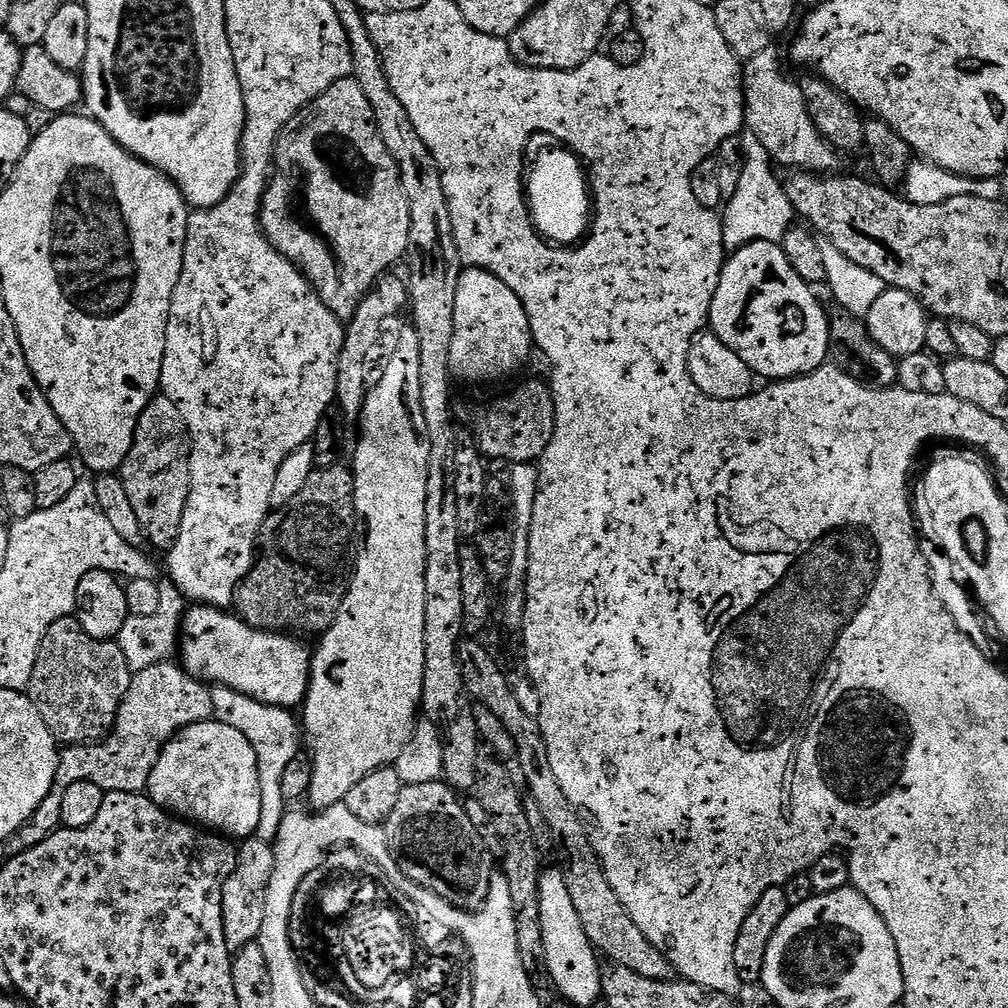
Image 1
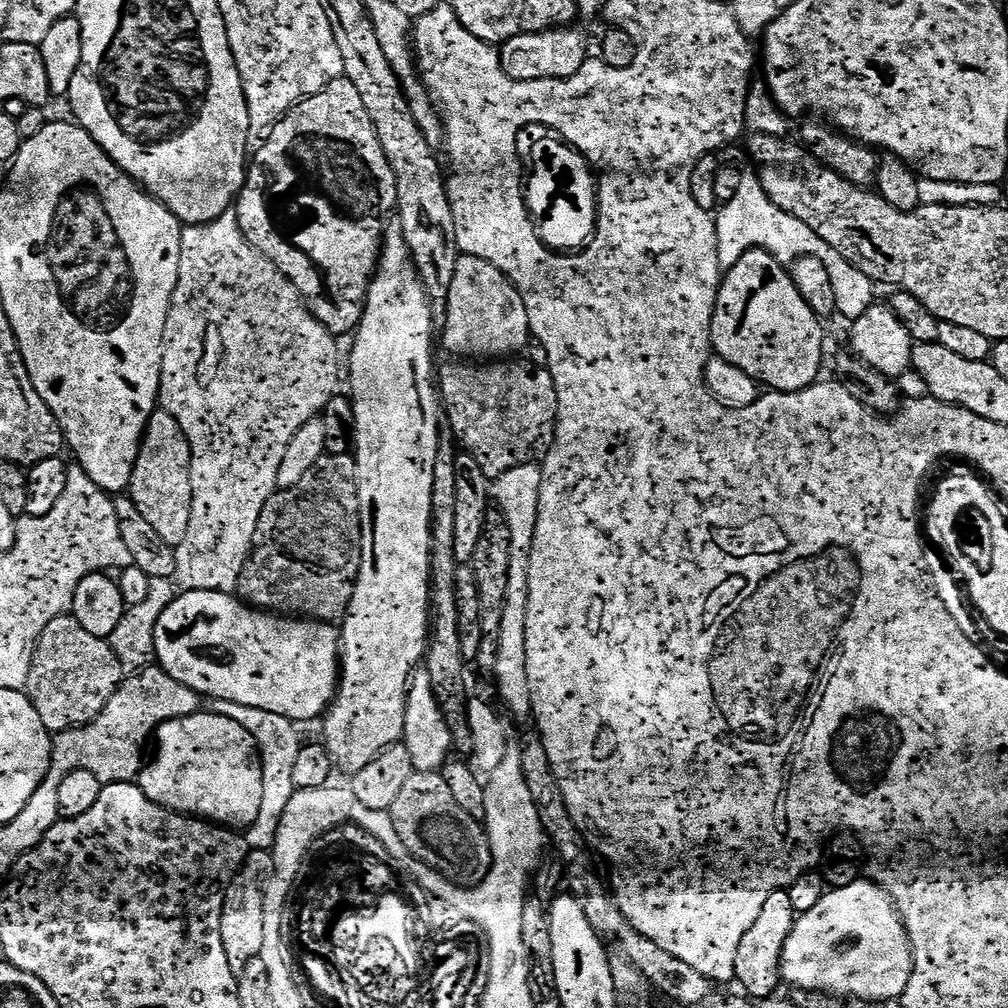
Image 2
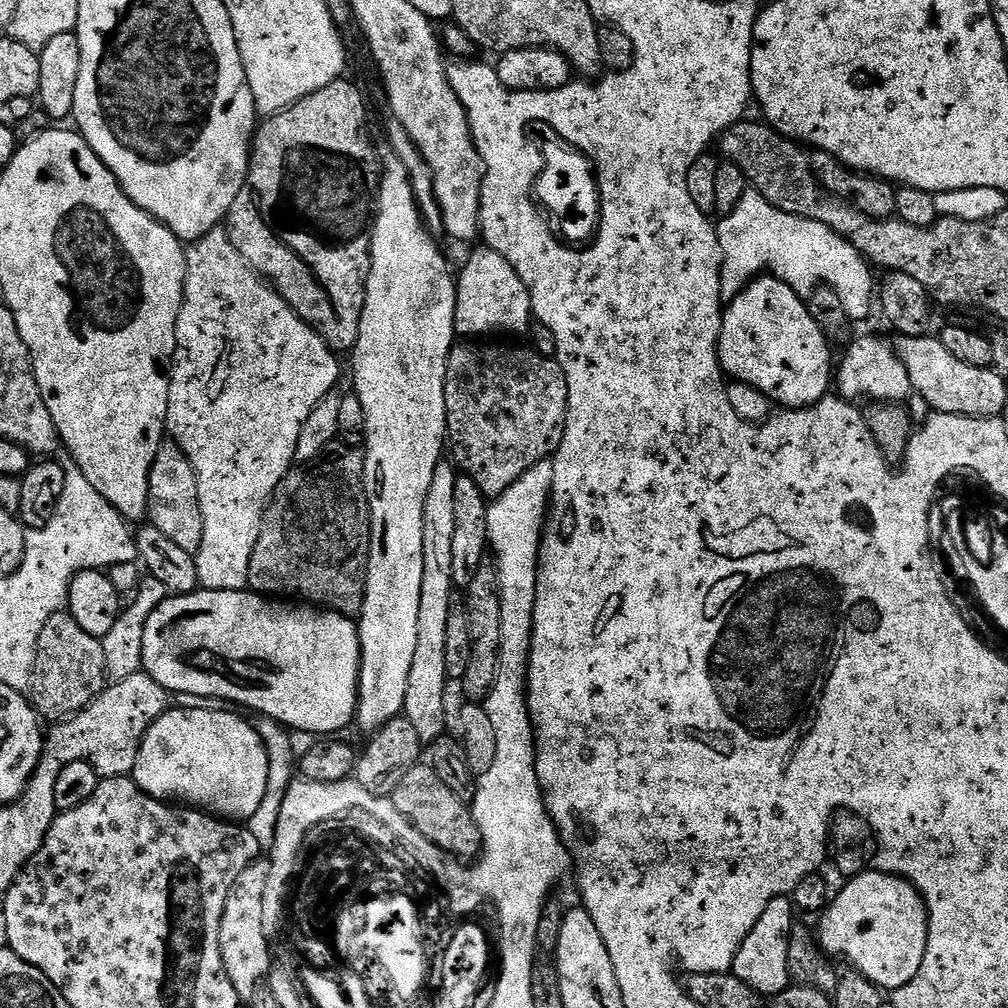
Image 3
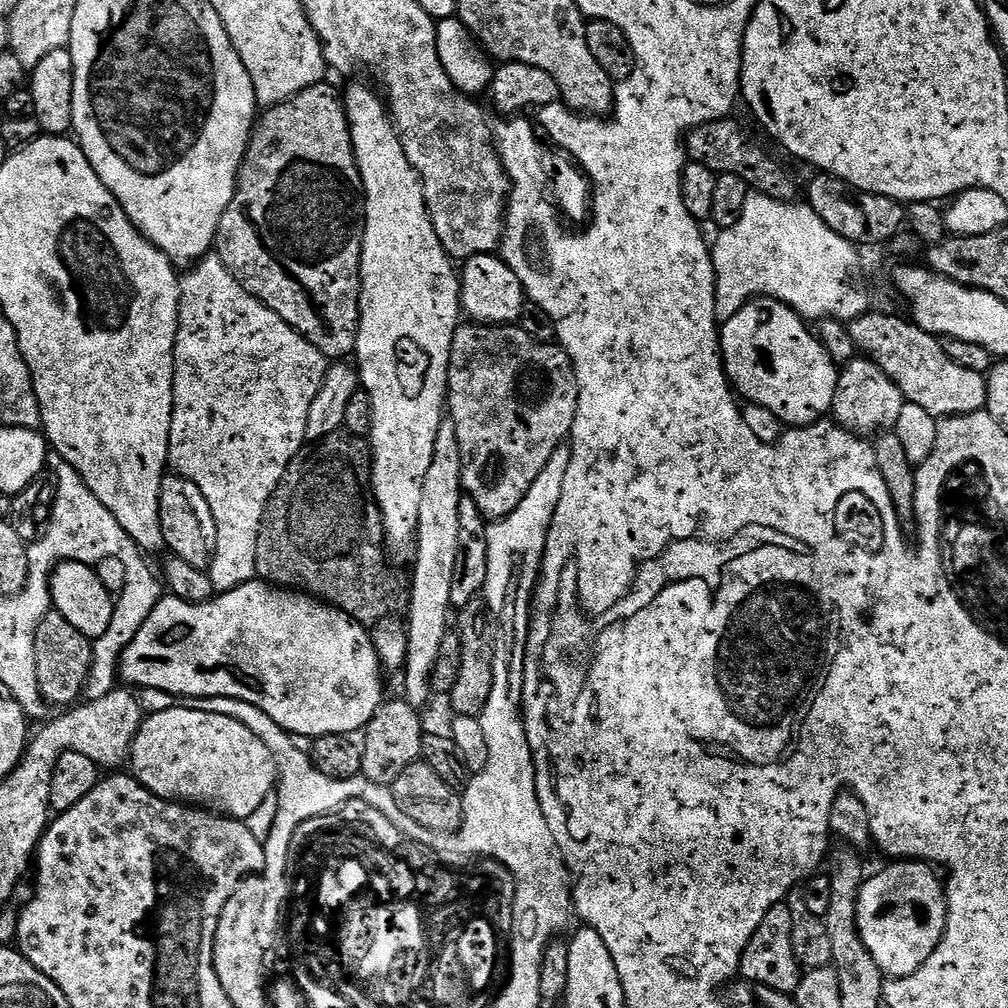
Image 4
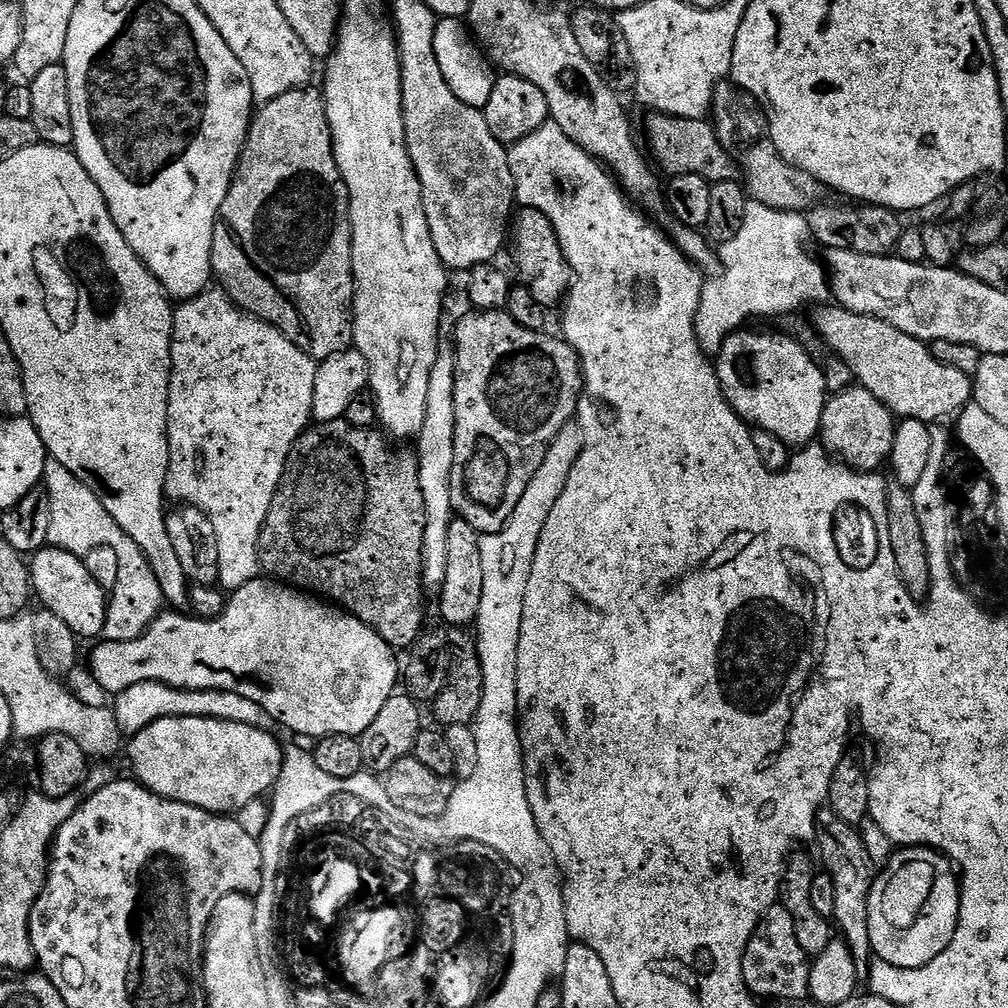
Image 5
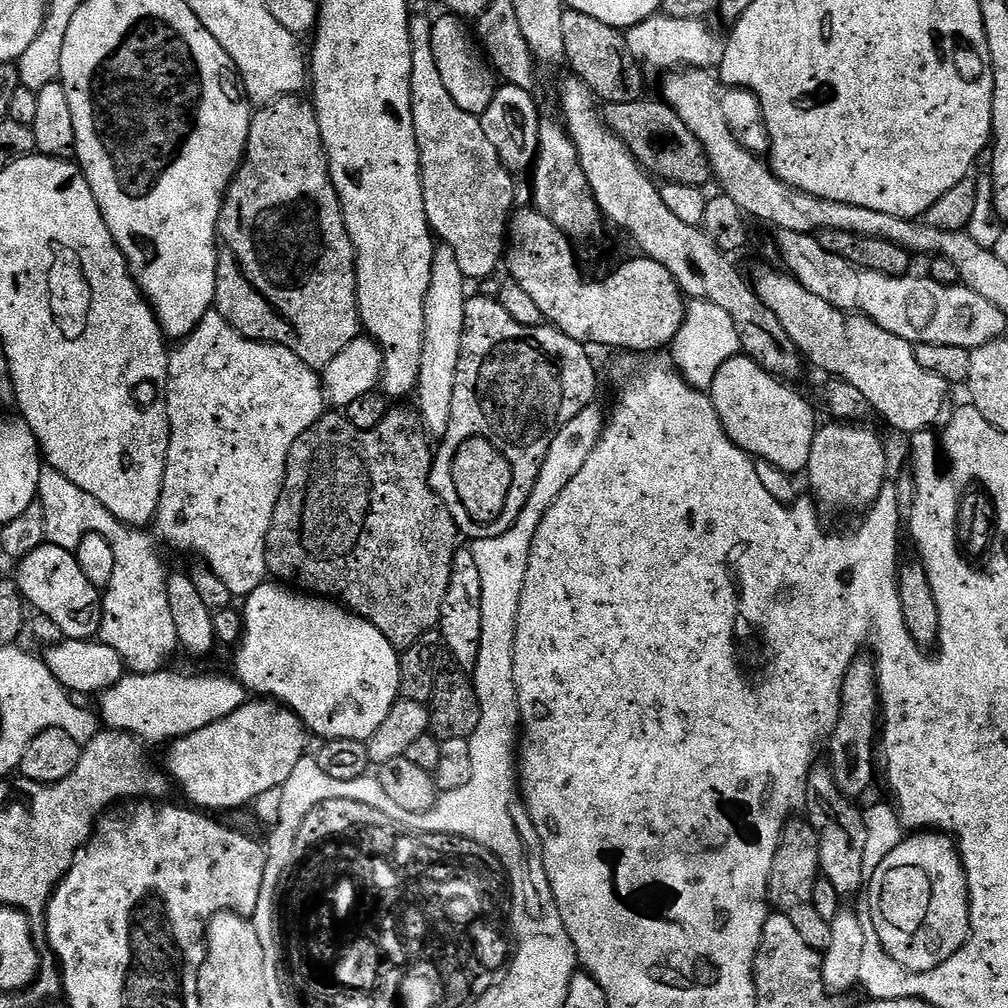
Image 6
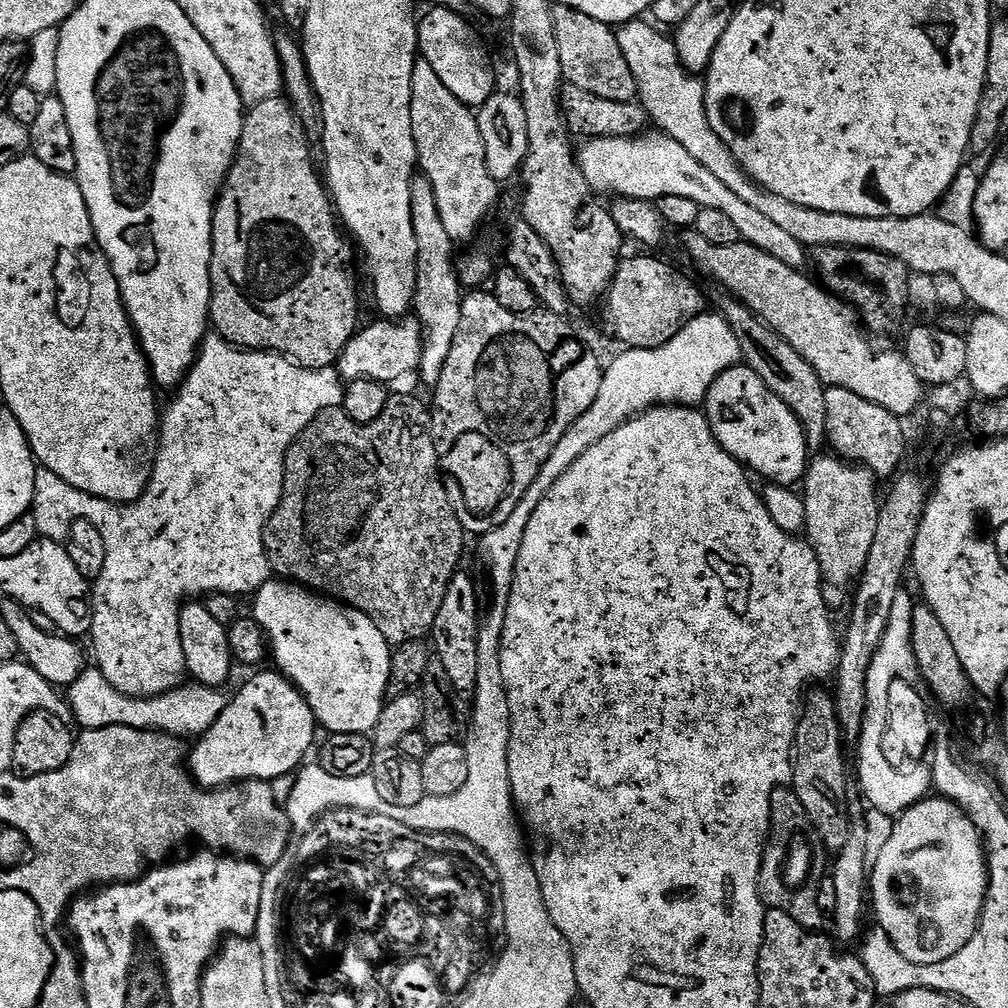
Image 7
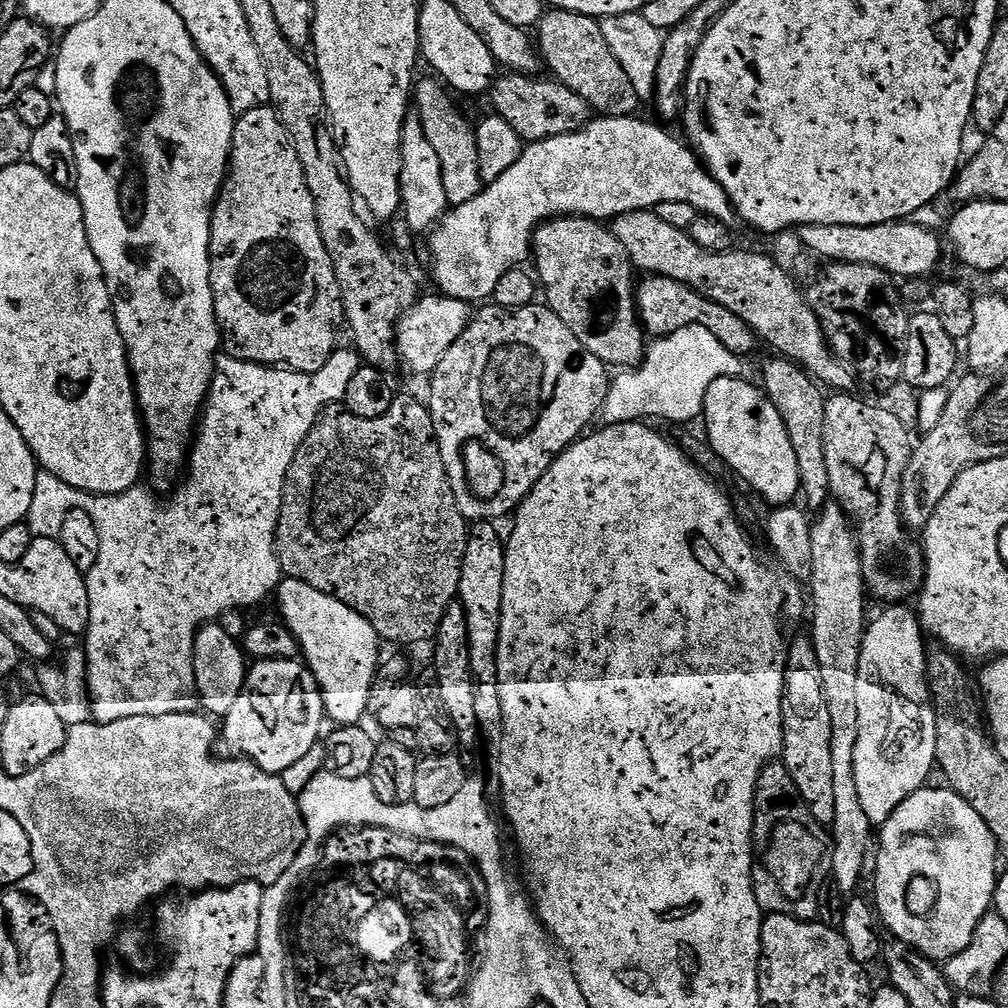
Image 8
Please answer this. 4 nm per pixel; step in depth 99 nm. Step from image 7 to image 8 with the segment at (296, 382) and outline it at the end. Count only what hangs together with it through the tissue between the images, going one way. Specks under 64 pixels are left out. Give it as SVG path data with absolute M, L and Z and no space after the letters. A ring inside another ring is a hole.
M341 347L339 350L333 352L332 357L326 362L326 366L322 366L322 370L317 372L294 372L283 366L269 366L267 364L251 364L245 360L239 360L233 356L227 354L217 355L216 358L216 372L212 375L212 384L208 388L208 398L204 402L204 407L198 417L198 427L194 433L194 443L190 448L190 455L186 461L186 473L188 477L184 480L184 485L173 494L172 500L168 500L163 504L162 501L156 500L156 496L152 492L147 492L144 486L137 486L126 490L121 496L95 496L92 492L83 492L78 490L74 486L70 486L57 479L54 474L45 472L43 470L37 471L36 481L34 482L34 498L30 502L30 510L26 517L26 523L28 529L32 531L33 537L49 535L50 530L59 530L62 526L62 518L65 513L70 510L78 508L80 510L86 510L86 514L90 514L90 518L94 518L94 530L98 530L98 562L90 569L86 574L88 582L88 597L90 598L90 622L88 623L88 630L83 637L82 649L88 660L88 675L87 675L87 687L88 695L91 696L92 705L92 717L91 719L97 724L109 724L110 722L118 722L122 718L142 718L143 716L161 716L162 714L182 714L189 711L190 704L188 699L193 699L196 696L196 670L194 668L194 646L196 642L196 633L200 631L201 627L206 624L210 624L219 621L222 614L227 612L235 612L237 610L249 610L255 604L260 604L264 599L271 597L279 588L282 579L282 573L280 570L280 560L276 557L276 527L280 521L280 507L282 506L282 498L284 497L284 479L286 474L290 470L290 462L294 462L294 454L298 454L298 446L302 446L302 442L306 438L306 434L310 434L310 430L314 426L314 422L319 418L320 413L329 406L336 406L345 399L347 391L349 389L350 382L353 381L354 374L358 373L358 370L362 367L362 357L359 352L353 350L351 347Z

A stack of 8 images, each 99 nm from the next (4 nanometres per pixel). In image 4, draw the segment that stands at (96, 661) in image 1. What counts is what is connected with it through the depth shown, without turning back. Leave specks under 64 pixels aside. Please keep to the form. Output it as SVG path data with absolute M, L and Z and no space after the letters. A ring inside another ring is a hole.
M55 610L42 618L38 634L34 638L34 666L38 666L38 682L49 705L72 706L85 695L88 675L91 672L93 641L78 634L62 614Z

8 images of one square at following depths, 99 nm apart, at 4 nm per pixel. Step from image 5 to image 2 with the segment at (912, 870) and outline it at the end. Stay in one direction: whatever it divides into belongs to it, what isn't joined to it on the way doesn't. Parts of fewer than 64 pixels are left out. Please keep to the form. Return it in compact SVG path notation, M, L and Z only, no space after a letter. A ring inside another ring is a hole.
M868 878L856 880L850 886L842 886L841 888L825 891L824 896L812 910L797 915L796 923L792 925L790 930L790 938L786 938L786 946L782 950L780 975L783 983L785 985L792 984L791 987L793 989L801 988L802 990L831 992L832 995L841 998L855 998L858 1000L871 1000L873 1002L901 999L912 977L912 944L908 940L908 931L904 929L904 918L899 910L896 909L896 904L892 901L888 891Z

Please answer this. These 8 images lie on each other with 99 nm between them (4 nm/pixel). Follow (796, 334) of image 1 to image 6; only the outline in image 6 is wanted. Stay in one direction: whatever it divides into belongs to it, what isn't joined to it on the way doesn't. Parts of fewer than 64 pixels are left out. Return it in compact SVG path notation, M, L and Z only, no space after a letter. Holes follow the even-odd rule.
M731 356L712 379L712 405L726 434L743 452L756 460L770 461L778 470L789 474L807 469L810 446L818 427L808 400L779 376L771 376L749 356Z

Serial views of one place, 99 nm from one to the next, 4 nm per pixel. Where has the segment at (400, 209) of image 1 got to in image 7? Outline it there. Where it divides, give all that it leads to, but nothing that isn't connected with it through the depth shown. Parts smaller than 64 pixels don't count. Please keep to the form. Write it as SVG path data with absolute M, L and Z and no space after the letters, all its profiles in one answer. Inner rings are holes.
M277 98L258 102L247 109L240 145L236 147L236 158L232 161L232 168L228 171L228 179L212 210L212 265L210 278L212 279L212 311L210 324L215 335L236 347L257 352L274 352L287 356L289 360L301 364L303 368L331 368L337 363L343 348L351 342L358 331L356 319L360 316L360 304L356 301L356 288L352 285L352 276L348 273L348 256L344 253L344 240L341 225L338 223L337 213L334 211L332 197L326 191L325 181L316 173L312 165L312 152L308 149L308 136L305 126L296 116L295 110L287 99Z

